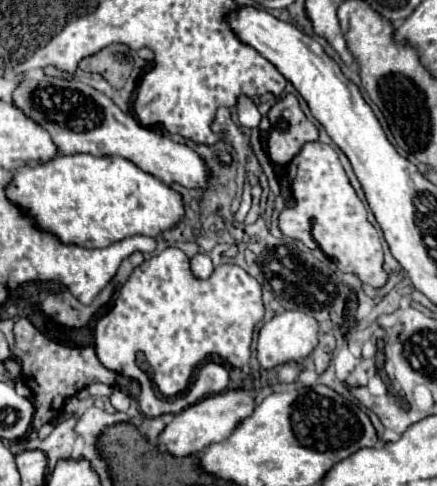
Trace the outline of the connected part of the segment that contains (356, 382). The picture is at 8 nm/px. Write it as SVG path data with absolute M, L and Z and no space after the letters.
M362 360L362 362L348 374L348 378L344 380L344 384L350 386L350 388L366 386L368 380L370 380L374 374L376 374L376 366L374 366L374 362L372 362L372 360Z

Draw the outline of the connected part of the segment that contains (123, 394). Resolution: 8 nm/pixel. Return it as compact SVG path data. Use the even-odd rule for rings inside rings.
M114 388L114 392L112 392L112 396L110 396L110 402L112 402L112 406L118 410L118 412L126 412L128 410L128 406L130 406L130 396L128 396L128 392L124 390L124 388Z

